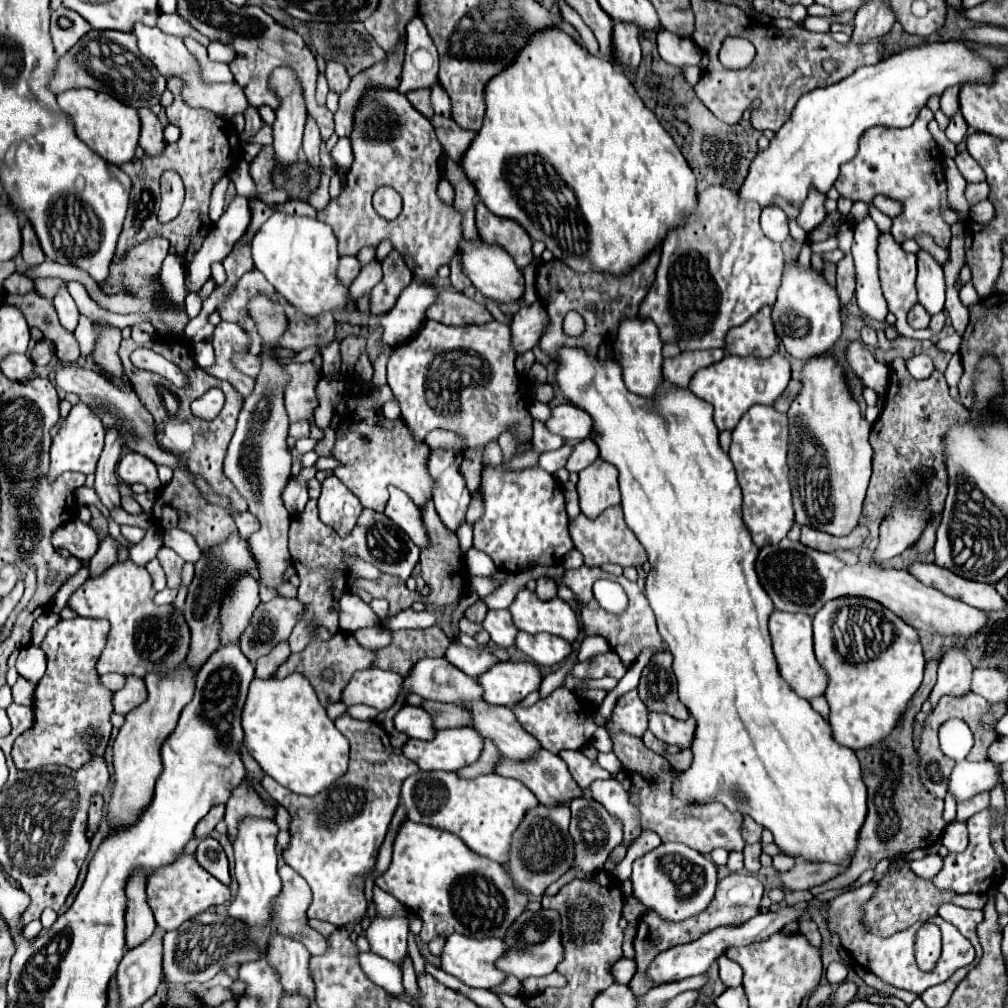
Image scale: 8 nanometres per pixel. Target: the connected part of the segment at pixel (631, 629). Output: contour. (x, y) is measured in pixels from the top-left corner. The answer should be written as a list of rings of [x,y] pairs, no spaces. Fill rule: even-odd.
[[[581,565],[579,569],[569,569],[569,571],[565,571],[563,583],[565,583],[565,585],[575,593],[575,597],[577,597],[577,607],[579,607],[579,617],[581,617],[583,633],[585,633],[587,637],[595,637],[595,635],[605,637],[607,643],[611,645],[611,649],[619,655],[619,659],[623,661],[623,665],[625,665],[627,669],[633,667],[633,663],[637,661],[637,657],[641,655],[643,649],[651,647],[651,649],[653,649],[653,655],[657,655],[657,653],[663,651],[663,641],[661,641],[661,637],[659,637],[659,633],[657,633],[655,617],[653,617],[653,613],[651,613],[651,607],[647,605],[647,599],[645,599],[643,591],[639,589],[639,585],[637,585],[635,581],[629,581],[629,579],[625,579],[623,575],[617,577],[617,575],[607,573],[607,571],[599,569],[599,567]],[[597,579],[615,579],[615,581],[619,581],[619,583],[623,585],[623,589],[625,589],[627,595],[629,595],[629,607],[627,607],[627,611],[625,611],[623,615],[611,615],[611,613],[603,611],[603,609],[597,605],[597,601],[595,601],[595,597],[593,597],[593,591],[591,591],[591,587],[593,587],[593,583],[595,583]]]

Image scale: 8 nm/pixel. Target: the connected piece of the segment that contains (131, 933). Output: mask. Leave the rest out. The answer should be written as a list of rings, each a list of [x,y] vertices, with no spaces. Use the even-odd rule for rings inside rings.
[[[135,877],[135,881],[127,885],[127,899],[127,949],[133,949],[147,941],[155,931],[155,919],[145,901],[143,877]]]

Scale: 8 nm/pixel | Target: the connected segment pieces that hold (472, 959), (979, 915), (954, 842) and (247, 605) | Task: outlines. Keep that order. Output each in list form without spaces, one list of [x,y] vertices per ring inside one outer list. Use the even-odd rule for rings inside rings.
[[[453,933],[453,935],[447,937],[447,943],[445,943],[439,959],[441,959],[441,969],[445,973],[457,977],[461,983],[465,983],[469,987],[493,989],[507,977],[503,971],[493,967],[495,959],[503,953],[505,953],[505,945],[503,945],[501,939],[495,939],[495,937],[475,939],[475,937],[467,937],[467,935],[461,935],[461,933]]]
[[[943,903],[943,905],[939,907],[939,915],[941,915],[945,921],[953,923],[953,925],[961,931],[961,935],[965,935],[965,937],[973,943],[973,947],[975,947],[975,951],[977,951],[975,961],[965,967],[965,973],[967,973],[969,969],[973,969],[973,967],[979,963],[979,957],[981,957],[981,945],[979,945],[979,937],[977,937],[977,925],[983,921],[983,911],[963,909],[963,907],[957,907],[957,905],[953,905],[953,903]]]
[[[963,821],[949,823],[941,835],[941,843],[949,851],[963,851],[967,847],[967,823]]]
[[[251,577],[235,581],[235,589],[229,593],[221,611],[221,643],[239,639],[239,633],[243,633],[255,611],[255,605],[259,605],[257,581]]]

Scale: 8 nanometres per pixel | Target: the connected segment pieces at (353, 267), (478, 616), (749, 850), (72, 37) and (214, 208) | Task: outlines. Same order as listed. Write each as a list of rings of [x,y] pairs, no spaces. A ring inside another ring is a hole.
[[[341,257],[339,267],[337,267],[337,279],[341,285],[349,287],[353,283],[353,279],[359,275],[359,271],[361,271],[361,267],[355,257]]]
[[[479,599],[477,603],[473,603],[471,607],[467,607],[467,611],[465,611],[465,617],[469,619],[469,621],[475,621],[475,623],[479,623],[479,621],[483,621],[483,617],[485,617],[485,613],[487,613],[487,605]]]
[[[755,843],[755,845],[745,845],[743,855],[745,855],[745,869],[751,871],[751,873],[757,873],[759,867],[761,867],[761,863],[759,863],[761,845],[759,845],[759,843]]]
[[[59,7],[51,13],[51,41],[55,45],[55,53],[63,55],[67,49],[71,49],[87,31],[91,25],[75,11],[67,7]],[[61,21],[67,21],[65,25]]]
[[[221,177],[215,183],[213,191],[211,191],[211,205],[209,205],[209,217],[211,217],[211,221],[217,221],[223,215],[223,211],[225,211],[225,189],[227,189],[225,185],[227,183],[229,183],[229,179]]]

